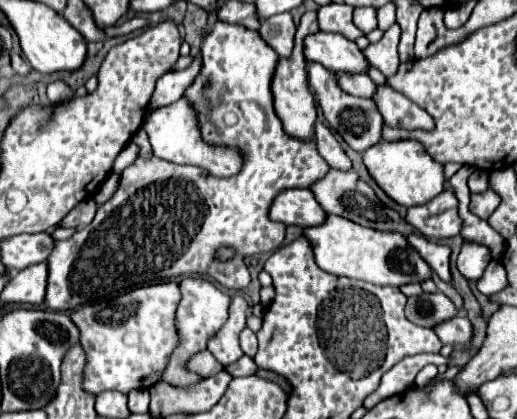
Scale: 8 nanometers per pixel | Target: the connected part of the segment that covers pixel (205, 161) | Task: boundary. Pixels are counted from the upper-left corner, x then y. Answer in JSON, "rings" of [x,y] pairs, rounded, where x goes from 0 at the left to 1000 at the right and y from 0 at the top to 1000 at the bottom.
{"rings":[[[348,234],[344,243],[306,258],[294,272],[282,277],[279,301],[275,301],[286,325],[290,344],[298,348],[298,372],[337,387],[337,391],[371,391],[395,401],[406,420],[418,425],[445,425],[456,420],[460,406],[468,406],[468,363],[456,348],[418,348],[418,344],[395,344],[391,320],[387,320],[387,291],[379,282],[379,263],[371,243],[360,234]]]}

